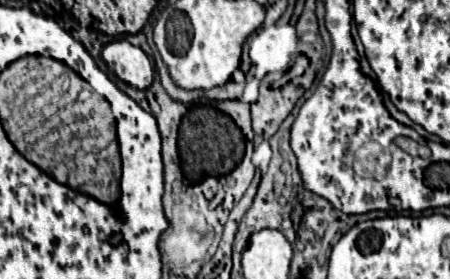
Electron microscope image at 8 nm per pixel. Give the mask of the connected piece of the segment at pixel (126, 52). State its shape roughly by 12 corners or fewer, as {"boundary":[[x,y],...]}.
{"boundary":[[126,40],[106,44],[102,58],[122,82],[146,90],[154,70]]}

